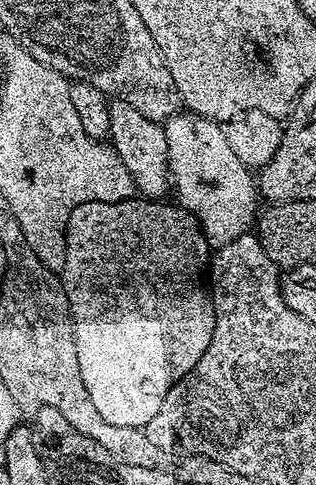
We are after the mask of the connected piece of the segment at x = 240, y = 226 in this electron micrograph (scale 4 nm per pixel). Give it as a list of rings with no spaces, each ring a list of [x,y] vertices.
[[[179,117],[169,118],[163,126],[173,194],[175,190],[178,205],[197,219],[208,247],[233,244],[233,240],[248,233],[257,222],[257,186],[252,171],[233,156],[224,131],[214,121],[207,120],[199,124],[203,126],[197,126]]]

